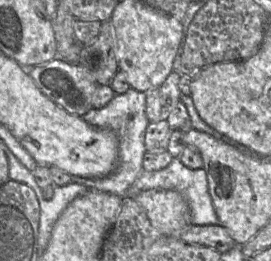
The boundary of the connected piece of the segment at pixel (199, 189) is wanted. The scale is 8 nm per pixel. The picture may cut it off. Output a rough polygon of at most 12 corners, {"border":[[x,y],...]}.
{"border":[[179,157],[142,171],[125,197],[174,190],[189,204],[191,224],[220,225],[203,168]]}

